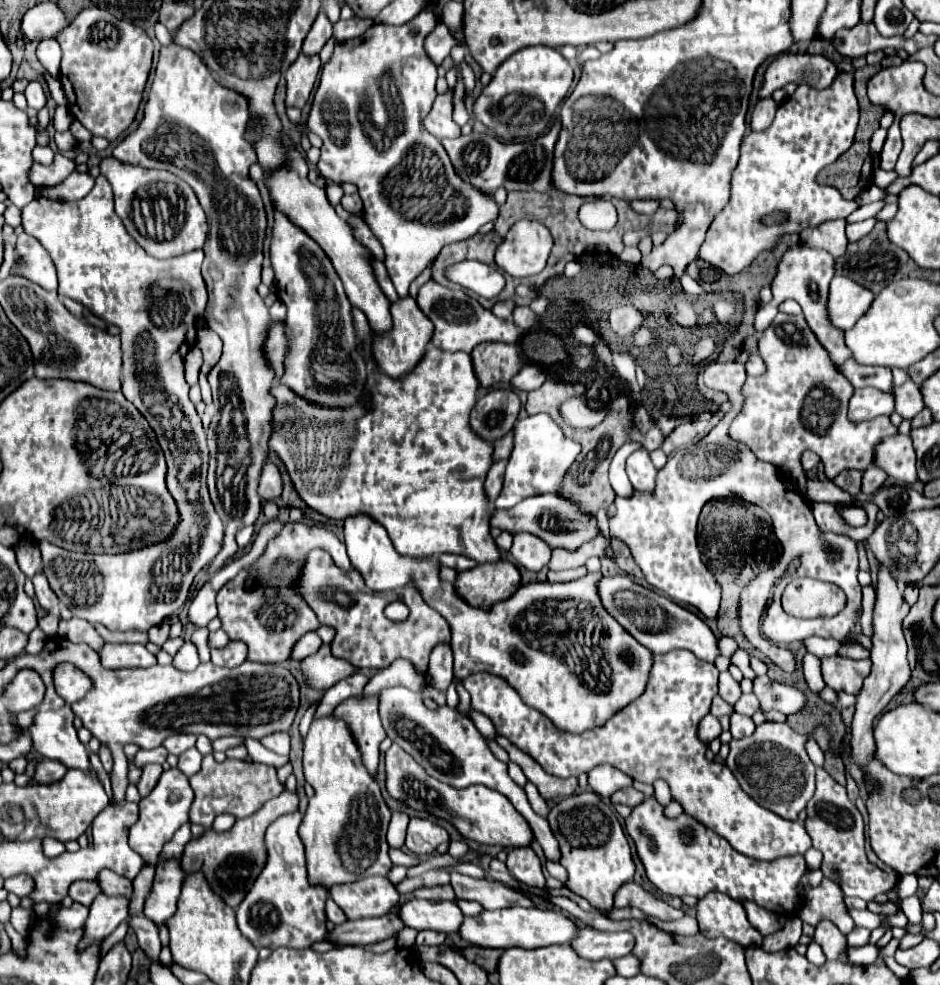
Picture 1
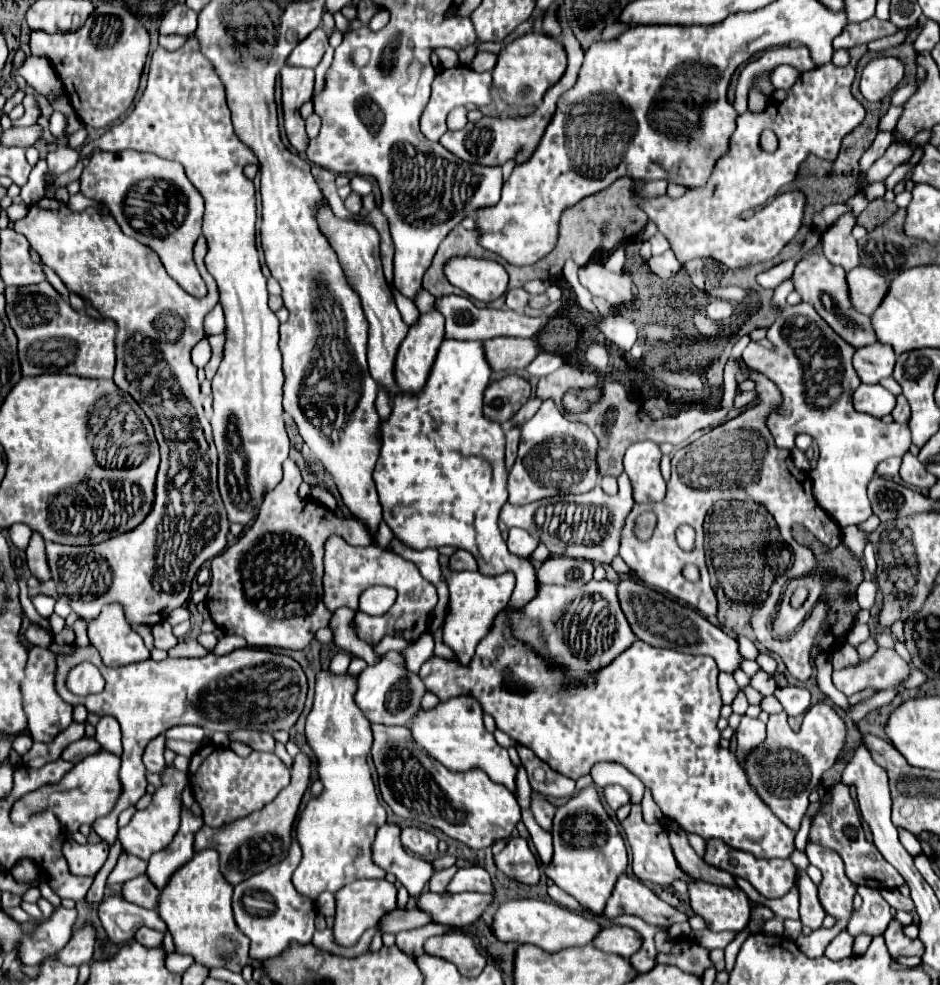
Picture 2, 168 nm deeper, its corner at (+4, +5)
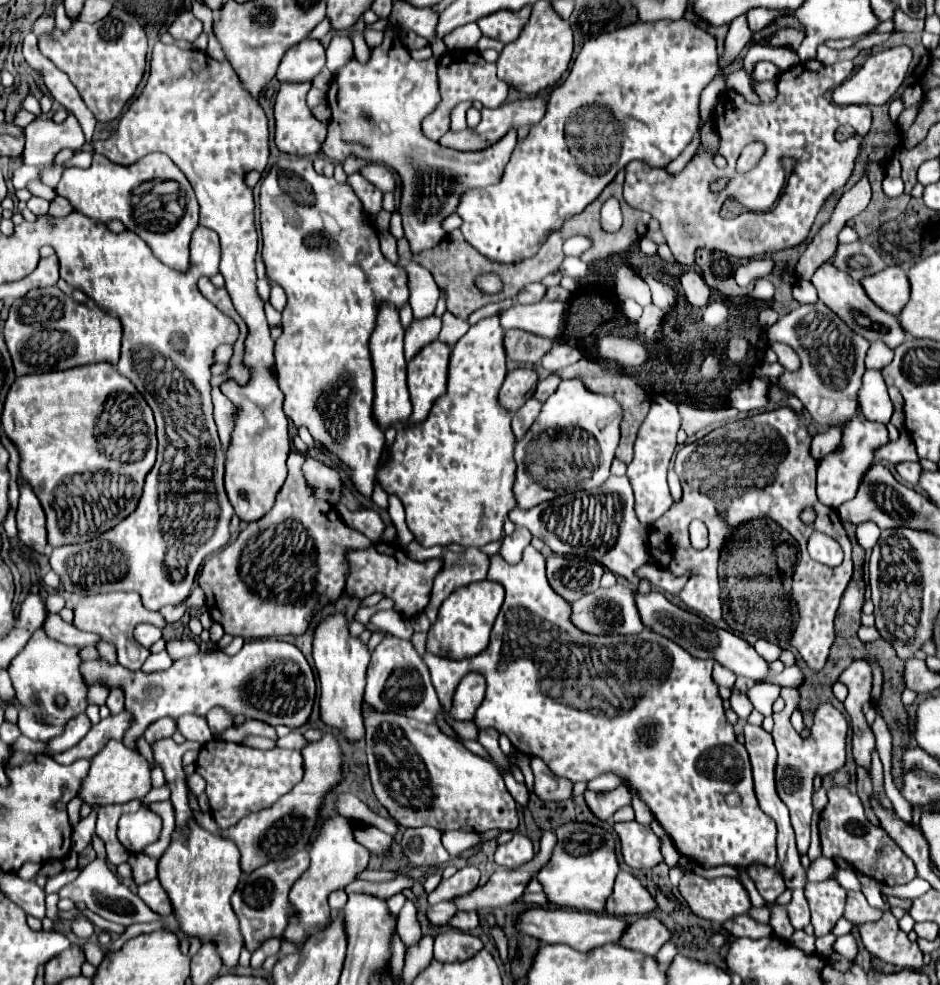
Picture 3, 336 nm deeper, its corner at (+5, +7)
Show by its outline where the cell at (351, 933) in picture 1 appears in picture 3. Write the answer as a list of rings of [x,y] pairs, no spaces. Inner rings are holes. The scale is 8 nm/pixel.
[[[447,900],[447,902],[439,902],[435,906],[431,906],[427,910],[427,918],[433,924],[449,924],[449,920],[457,914],[457,906],[455,900]]]

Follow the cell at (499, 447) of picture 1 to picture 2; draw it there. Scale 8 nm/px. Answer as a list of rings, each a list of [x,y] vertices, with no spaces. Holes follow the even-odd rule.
[[[530,398],[530,400],[510,418],[510,426],[522,426],[524,422],[528,422],[528,420],[536,414],[536,410],[540,408],[540,404],[542,404],[542,400],[538,402],[536,398]]]

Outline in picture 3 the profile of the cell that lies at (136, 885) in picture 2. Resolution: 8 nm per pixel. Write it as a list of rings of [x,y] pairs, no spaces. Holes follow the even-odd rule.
[[[151,880],[151,882],[147,882],[147,884],[141,884],[139,888],[137,888],[137,894],[139,894],[139,898],[153,910],[153,912],[157,912],[159,916],[171,916],[173,914],[173,906],[169,904],[169,896],[167,896],[167,892],[163,890],[163,886],[161,886],[161,882],[159,880]]]

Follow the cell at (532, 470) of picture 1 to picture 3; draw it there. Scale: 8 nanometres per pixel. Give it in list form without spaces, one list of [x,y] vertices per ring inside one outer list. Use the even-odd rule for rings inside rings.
[[[577,378],[563,380],[557,392],[543,404],[539,418],[527,430],[525,438],[515,446],[517,480],[513,490],[519,508],[533,508],[565,492],[599,488],[609,478],[609,468],[619,444],[621,418],[623,408],[613,396],[587,390]],[[589,434],[595,438],[597,448],[589,448]]]

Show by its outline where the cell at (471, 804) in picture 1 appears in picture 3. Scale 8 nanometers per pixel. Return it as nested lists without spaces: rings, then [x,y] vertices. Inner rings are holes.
[[[363,704],[365,716],[365,738],[367,738],[367,758],[369,774],[373,782],[373,792],[381,806],[387,808],[393,820],[401,826],[433,826],[439,832],[463,830],[463,832],[487,832],[487,830],[515,830],[517,828],[517,804],[511,798],[505,782],[493,762],[469,752],[457,738],[447,736],[437,724],[425,724],[401,714],[377,712]]]

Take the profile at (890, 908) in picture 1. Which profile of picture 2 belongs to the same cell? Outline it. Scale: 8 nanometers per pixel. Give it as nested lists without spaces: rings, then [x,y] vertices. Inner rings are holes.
[[[882,890],[882,896],[894,910],[912,910],[912,914],[914,914],[913,923],[919,925],[919,918],[910,898],[902,896],[898,890]]]

